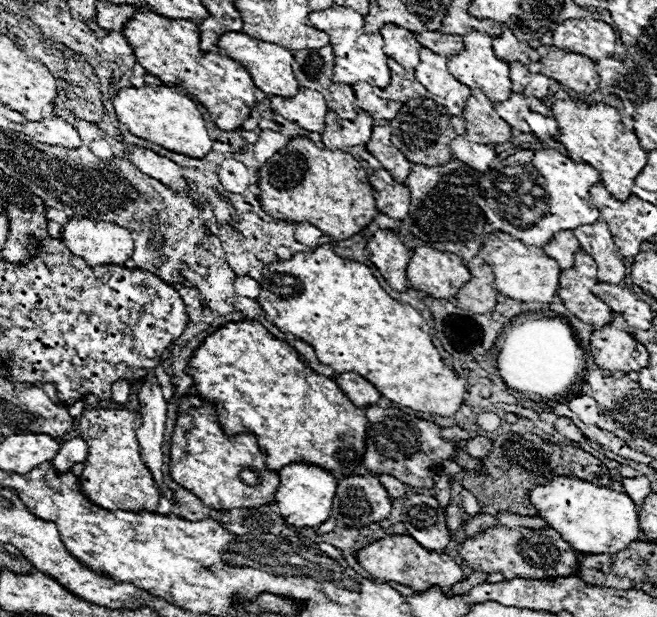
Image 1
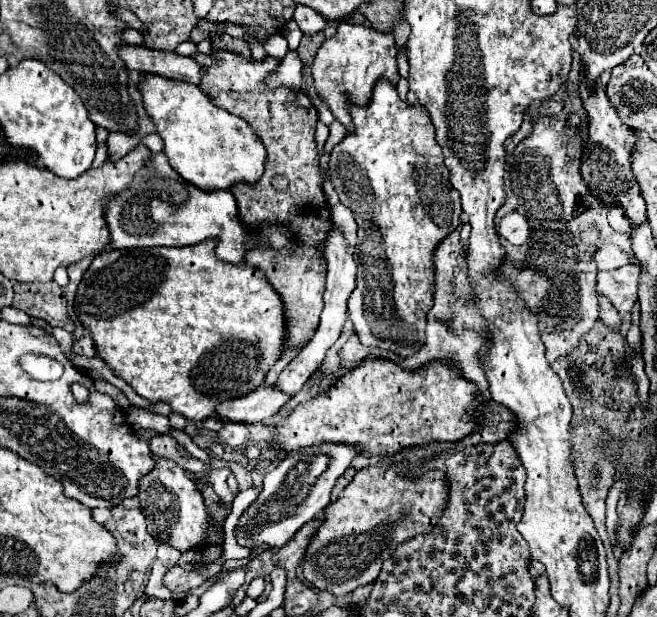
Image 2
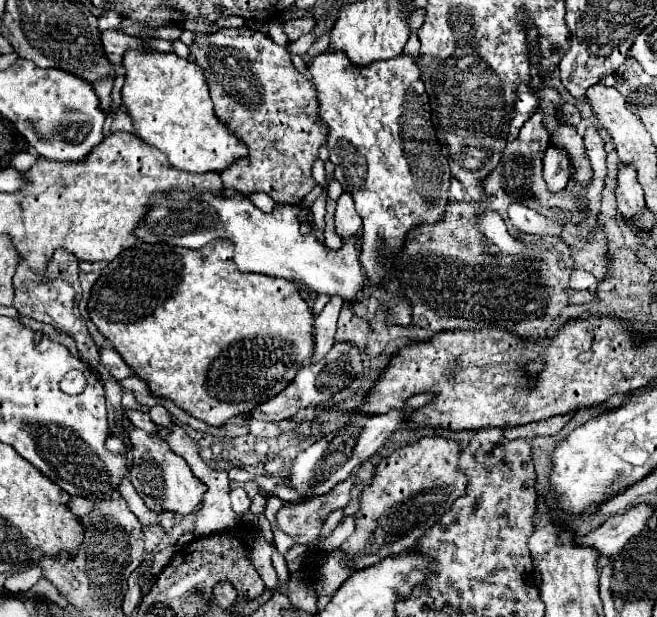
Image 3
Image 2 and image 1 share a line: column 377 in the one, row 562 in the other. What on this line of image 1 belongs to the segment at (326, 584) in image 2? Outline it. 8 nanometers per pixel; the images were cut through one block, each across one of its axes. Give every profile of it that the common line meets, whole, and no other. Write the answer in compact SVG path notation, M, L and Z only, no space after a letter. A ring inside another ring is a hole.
M496 526L484 530L474 538L466 538L460 548L460 556L468 562L474 572L500 572L504 580L526 578L526 580L544 580L544 578L566 578L578 572L576 552L562 540L562 536L552 530L530 530L530 528L506 528Z

